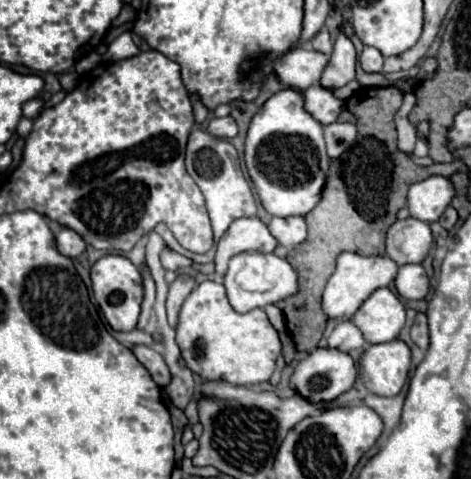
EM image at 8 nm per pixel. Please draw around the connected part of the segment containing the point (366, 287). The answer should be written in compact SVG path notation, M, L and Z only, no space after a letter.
M341 253L337 257L337 269L329 277L323 293L323 311L329 319L351 319L361 303L379 287L387 287L397 275L397 265L389 257L363 257L357 253Z

